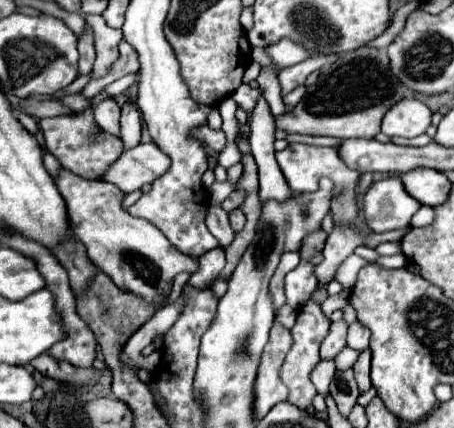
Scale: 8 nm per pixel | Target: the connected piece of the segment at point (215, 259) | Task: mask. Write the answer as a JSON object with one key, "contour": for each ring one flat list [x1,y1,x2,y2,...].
{"contour":[[215,248,205,252,199,260,199,272,189,278,191,286,195,288,211,288,213,282,219,278,219,272,225,268,225,252,223,248]]}

